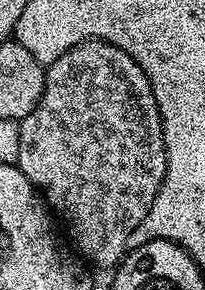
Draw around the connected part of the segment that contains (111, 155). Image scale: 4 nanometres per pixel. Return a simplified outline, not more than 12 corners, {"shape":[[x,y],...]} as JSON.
{"shape":[[97,40],[49,63],[16,165],[91,267],[166,175],[152,84]]}

